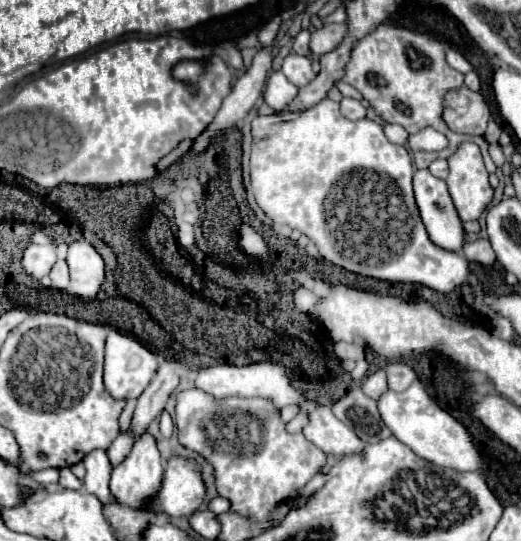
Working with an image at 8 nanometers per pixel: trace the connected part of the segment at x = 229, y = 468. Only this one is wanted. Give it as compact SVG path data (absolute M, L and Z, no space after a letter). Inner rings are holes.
M197 388L181 390L177 392L175 424L179 430L179 442L185 448L193 448L205 454L215 466L217 492L231 500L231 510L247 516L249 520L267 520L277 504L289 498L297 498L297 490L305 486L325 464L325 454L303 434L289 434L285 430L285 424L279 420L279 412L267 400L227 400L215 404L213 398ZM243 414L249 414L251 420L243 422Z

